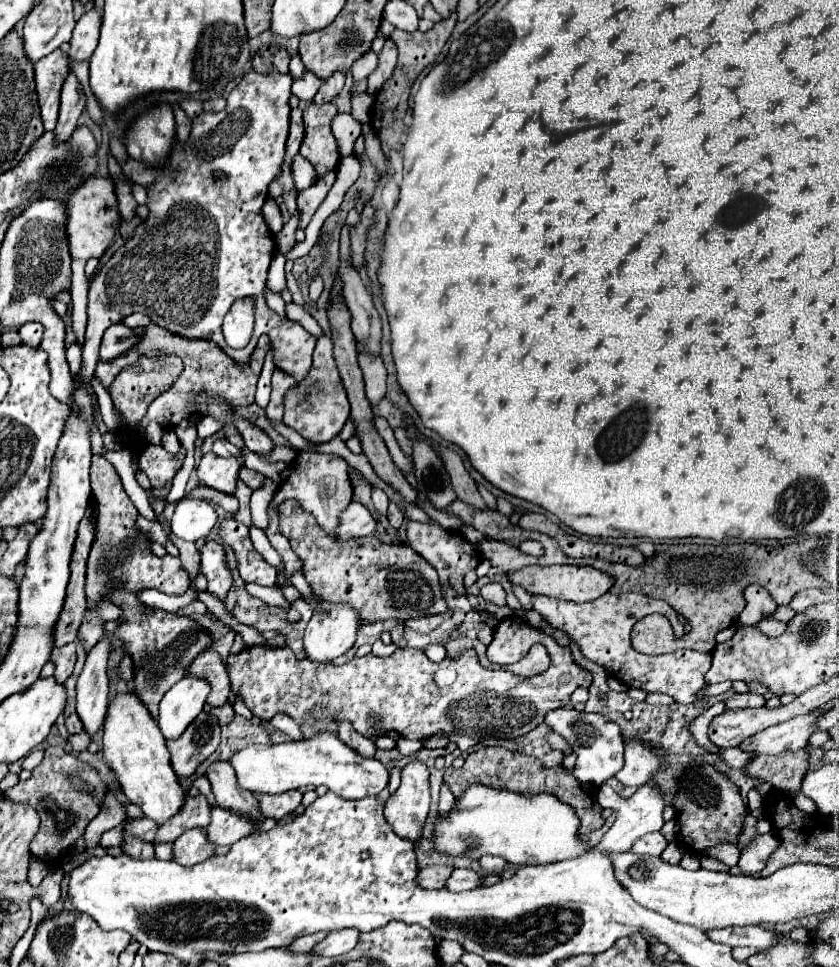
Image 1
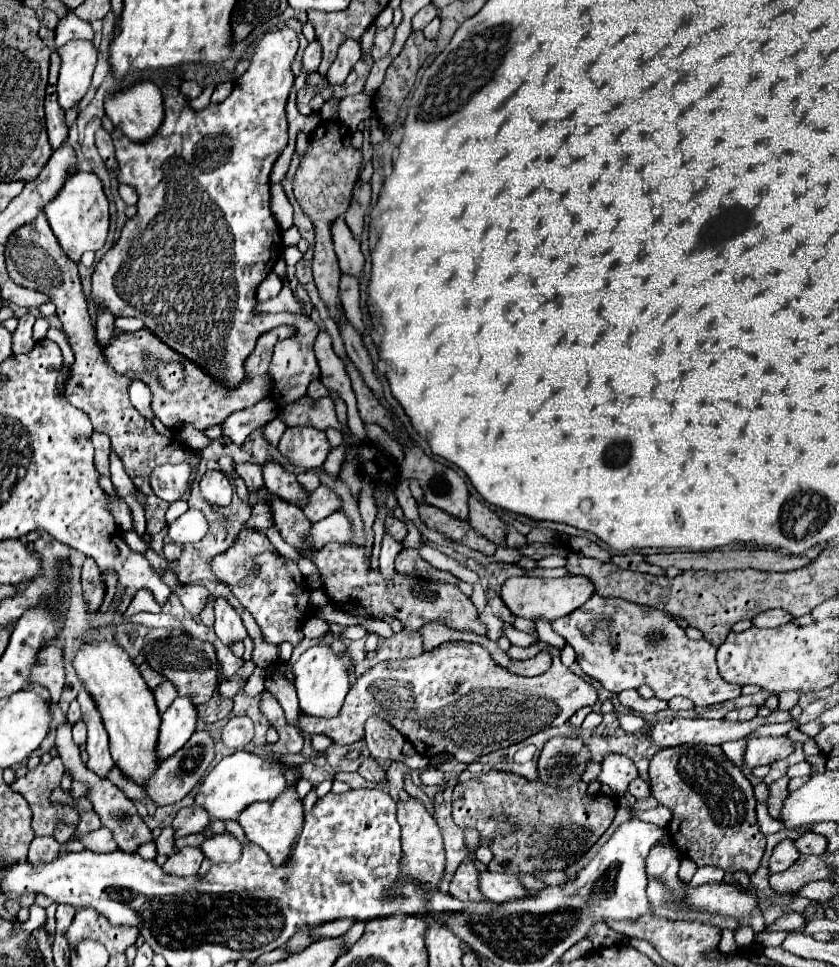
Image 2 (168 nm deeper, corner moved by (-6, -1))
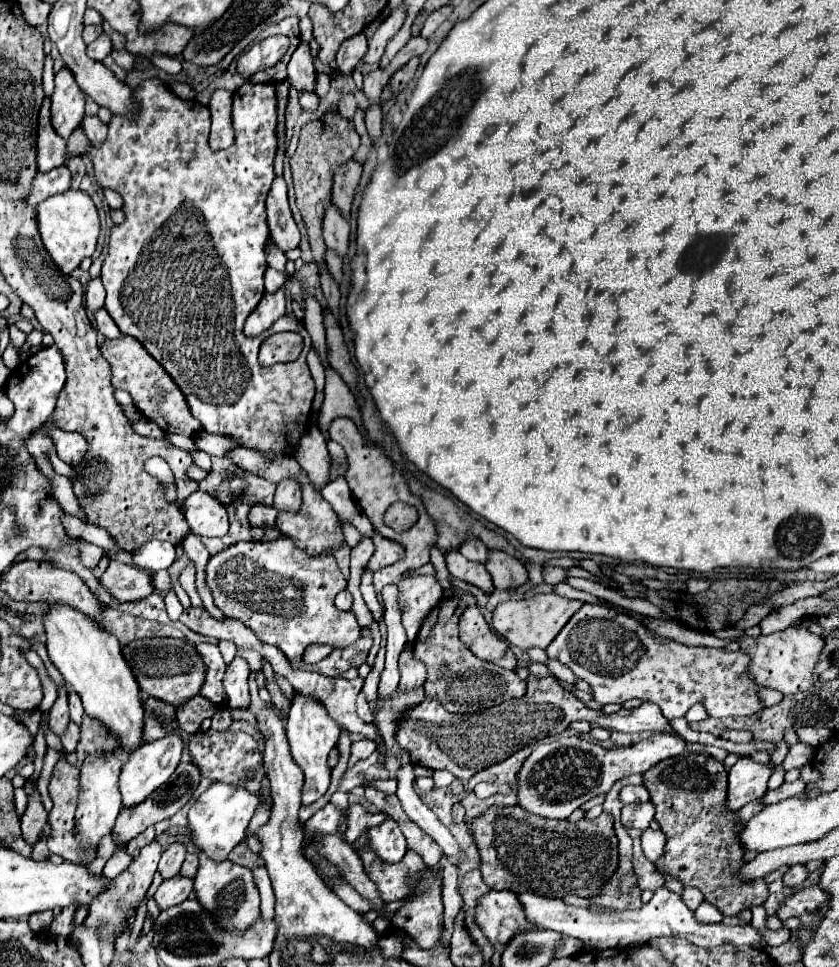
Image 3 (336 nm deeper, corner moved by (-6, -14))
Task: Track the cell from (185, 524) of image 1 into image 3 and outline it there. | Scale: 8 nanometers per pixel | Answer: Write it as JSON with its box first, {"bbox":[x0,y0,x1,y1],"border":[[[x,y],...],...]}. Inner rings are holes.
{"bbox":[133,541,175,571],"border":[[[151,541],[133,551],[133,563],[147,569],[147,571],[157,571],[157,569],[167,569],[175,561],[175,545],[169,541]]]}

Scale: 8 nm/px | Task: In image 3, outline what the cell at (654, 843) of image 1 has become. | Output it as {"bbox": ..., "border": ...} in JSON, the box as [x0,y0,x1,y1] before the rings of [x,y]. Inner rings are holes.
{"bbox":[519,887,763,949],"border":[[[659,887],[653,893],[653,899],[635,911],[613,911],[613,913],[591,913],[585,907],[565,905],[561,899],[549,899],[533,893],[519,893],[519,903],[529,923],[541,929],[553,929],[569,937],[577,937],[583,941],[587,949],[611,949],[611,947],[627,947],[631,943],[647,943],[651,937],[683,937],[701,947],[717,947],[717,945],[751,945],[763,943],[761,935],[751,925],[729,927],[725,923],[701,923],[695,913],[683,903],[681,895],[669,891],[667,887]]]}

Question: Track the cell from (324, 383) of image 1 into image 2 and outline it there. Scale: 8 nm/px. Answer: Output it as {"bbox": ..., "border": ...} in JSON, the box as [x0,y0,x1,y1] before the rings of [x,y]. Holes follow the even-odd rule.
{"bbox":[279,426,331,468],"border":[[[311,426],[289,428],[279,442],[281,456],[287,458],[293,466],[299,468],[315,468],[321,466],[331,450],[329,440],[323,430],[315,430]]]}

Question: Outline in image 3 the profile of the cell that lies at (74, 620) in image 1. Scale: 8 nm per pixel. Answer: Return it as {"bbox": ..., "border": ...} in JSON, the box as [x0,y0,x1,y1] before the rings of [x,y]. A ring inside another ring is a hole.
{"bbox":[99,561,153,603],"border":[[[111,561],[105,573],[99,577],[99,581],[111,593],[111,597],[115,597],[121,603],[145,599],[153,593],[151,575],[147,571],[119,561]]]}

